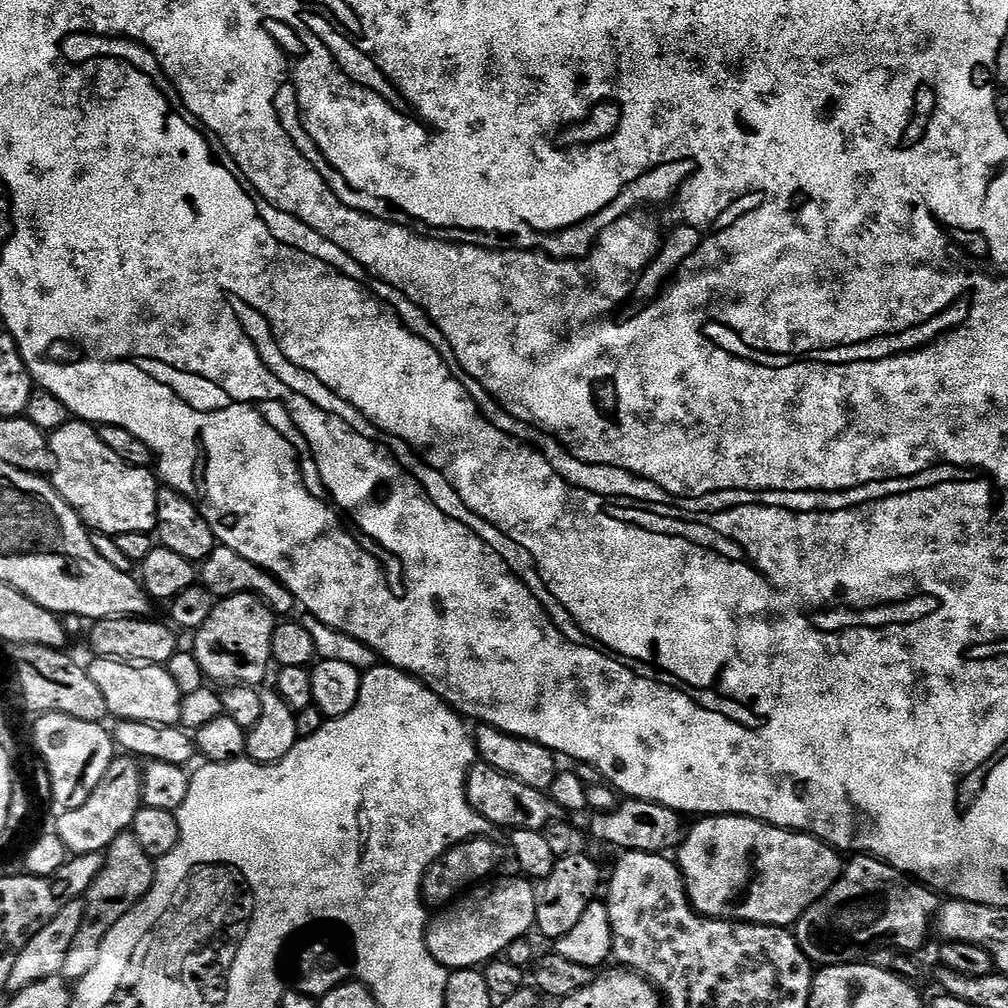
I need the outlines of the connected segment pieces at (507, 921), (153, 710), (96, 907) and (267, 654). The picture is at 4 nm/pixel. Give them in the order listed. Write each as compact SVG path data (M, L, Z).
M519 879L500 880L492 892L487 892L484 886L477 887L471 894L457 899L447 910L431 917L426 929L428 949L443 968L483 966L504 954L516 939L527 937L533 931L538 892L532 889L535 888L533 881Z
M93 659L87 665L90 678L98 690L102 690L102 698L106 698L106 706L109 713L116 720L137 720L138 722L150 722L151 724L179 724L180 701L182 699L178 686L170 678L167 667L159 664L126 664L122 660Z
M126 831L118 838L114 838L112 845L103 853L104 865L94 878L86 893L84 917L82 926L78 926L78 934L74 934L74 943L66 953L63 977L69 982L82 979L90 974L90 969L98 963L98 950L102 950L102 942L106 942L106 934L114 930L115 924L150 890L152 879L156 873L152 857L138 846L138 838L134 838L131 831Z
M243 592L217 599L210 610L210 618L194 632L194 651L205 677L216 686L260 686L268 676L268 664L273 663L272 639L277 623L276 613L254 594Z

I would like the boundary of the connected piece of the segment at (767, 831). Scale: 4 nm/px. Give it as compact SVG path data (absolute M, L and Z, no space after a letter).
M709 816L695 821L697 824L687 829L686 835L678 845L678 863L680 872L684 876L684 888L688 891L688 900L692 907L702 916L711 916L713 920L735 920L742 924L769 924L775 928L788 928L795 925L800 916L811 904L822 899L834 886L844 870L845 861L841 853L836 849L824 844L818 838L808 836L804 832L789 832L786 828L776 828L772 824L763 824L760 820L755 820L749 816Z

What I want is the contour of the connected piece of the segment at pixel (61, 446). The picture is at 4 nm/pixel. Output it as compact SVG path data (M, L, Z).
M69 419L66 426L50 433L48 441L56 459L50 483L92 532L117 536L131 532L151 533L155 529L158 491L155 471L122 462L122 458L102 442L99 431L83 420Z

